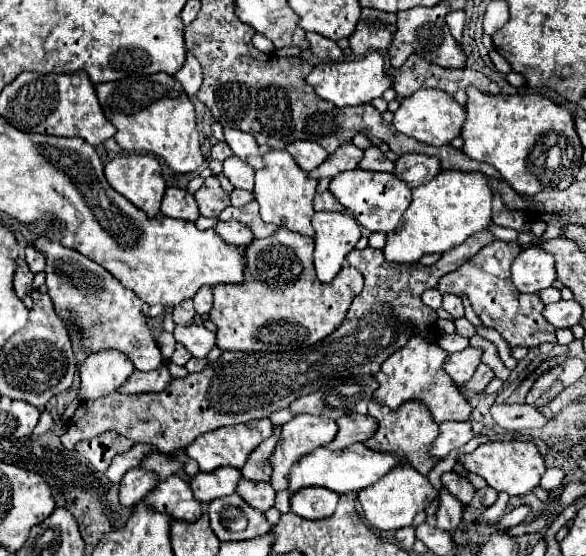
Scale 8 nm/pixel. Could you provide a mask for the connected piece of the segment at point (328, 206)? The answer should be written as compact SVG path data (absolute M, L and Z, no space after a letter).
M329 190L321 192L315 196L315 210L325 210L325 212L343 212L345 208L333 198Z

